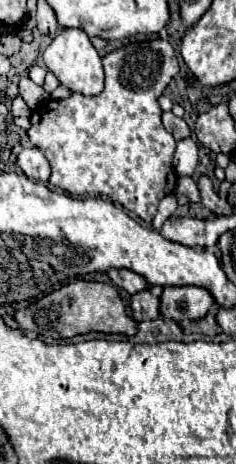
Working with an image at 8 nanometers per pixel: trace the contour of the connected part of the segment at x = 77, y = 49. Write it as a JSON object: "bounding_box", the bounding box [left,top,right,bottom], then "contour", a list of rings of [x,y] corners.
{"bounding_box":[43,28,103,96],"contour":[[[67,28],[57,34],[57,38],[45,48],[43,60],[49,72],[57,76],[57,80],[69,88],[71,92],[83,94],[83,96],[95,96],[103,90],[103,66],[101,56],[89,42],[89,36],[79,28]]]}

